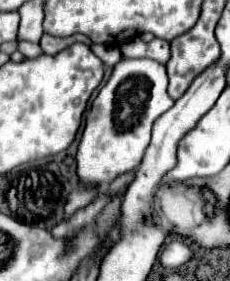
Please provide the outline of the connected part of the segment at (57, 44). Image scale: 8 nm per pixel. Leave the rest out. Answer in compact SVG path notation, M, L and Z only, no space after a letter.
M43 34L39 46L43 48L45 54L57 54L59 50L65 50L67 46L73 46L75 42L81 42L81 44L87 44L87 46L93 44L93 42L91 42L87 36L83 36L83 34L73 34L73 36L67 36L67 38L55 38L55 36Z

